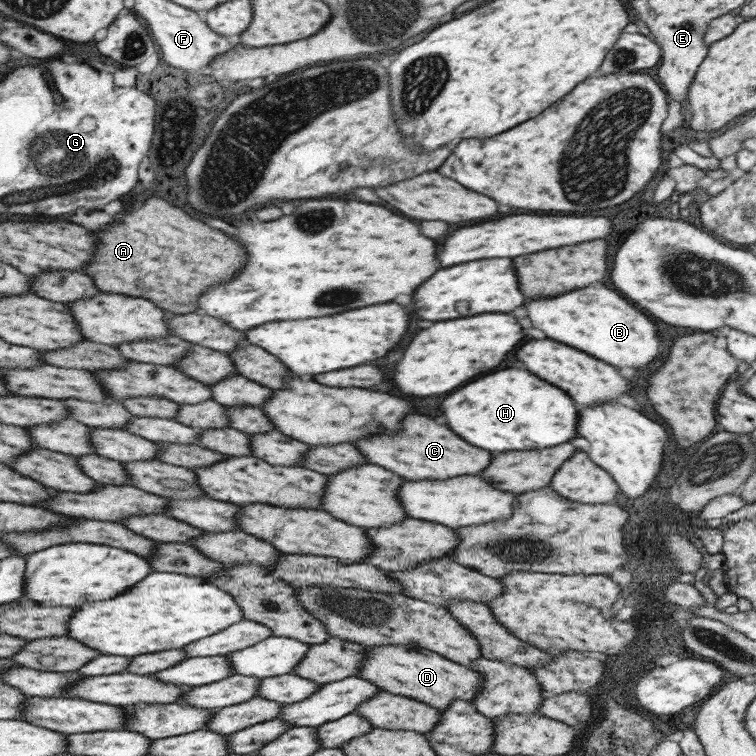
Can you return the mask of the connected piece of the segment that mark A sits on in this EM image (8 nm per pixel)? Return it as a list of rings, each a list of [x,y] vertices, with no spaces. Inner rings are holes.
[[[149,198],[113,228],[97,232],[97,254],[82,268],[102,292],[144,298],[167,313],[198,312],[197,298],[205,288],[235,276],[245,264],[245,250],[227,234],[191,220],[179,208]]]

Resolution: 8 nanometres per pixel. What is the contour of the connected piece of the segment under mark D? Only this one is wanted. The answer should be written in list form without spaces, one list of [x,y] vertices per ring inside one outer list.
[[[386,644],[366,646],[366,656],[360,662],[357,677],[378,686],[378,690],[412,698],[438,711],[447,708],[454,700],[469,701],[482,691],[482,674],[470,667],[451,662],[430,650],[405,645]]]

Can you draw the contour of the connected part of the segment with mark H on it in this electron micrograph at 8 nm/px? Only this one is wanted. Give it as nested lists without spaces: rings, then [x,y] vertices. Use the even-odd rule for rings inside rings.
[[[509,368],[477,378],[447,396],[439,408],[459,438],[489,452],[539,450],[575,438],[577,408],[571,398],[527,370]]]

